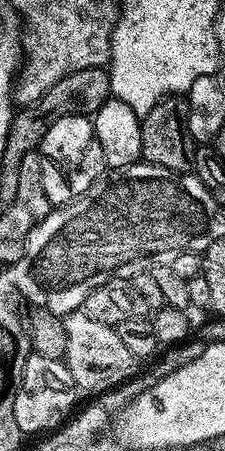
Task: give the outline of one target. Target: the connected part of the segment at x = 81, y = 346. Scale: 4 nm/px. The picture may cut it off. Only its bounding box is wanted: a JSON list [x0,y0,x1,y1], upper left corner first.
[61,309,137,397]

